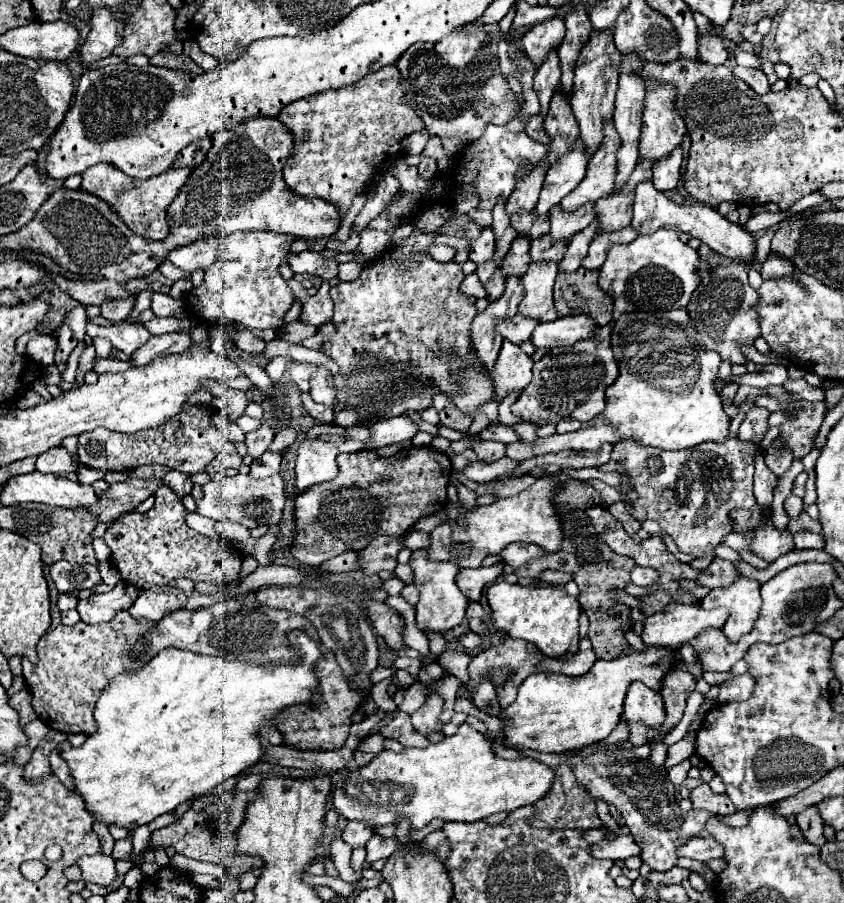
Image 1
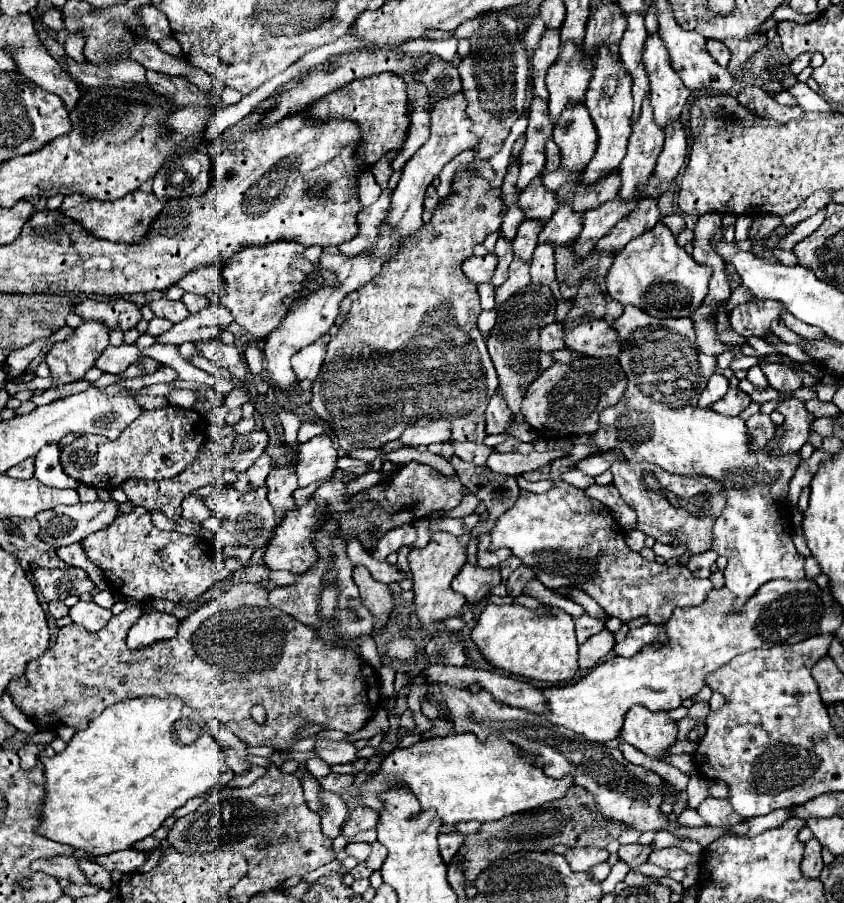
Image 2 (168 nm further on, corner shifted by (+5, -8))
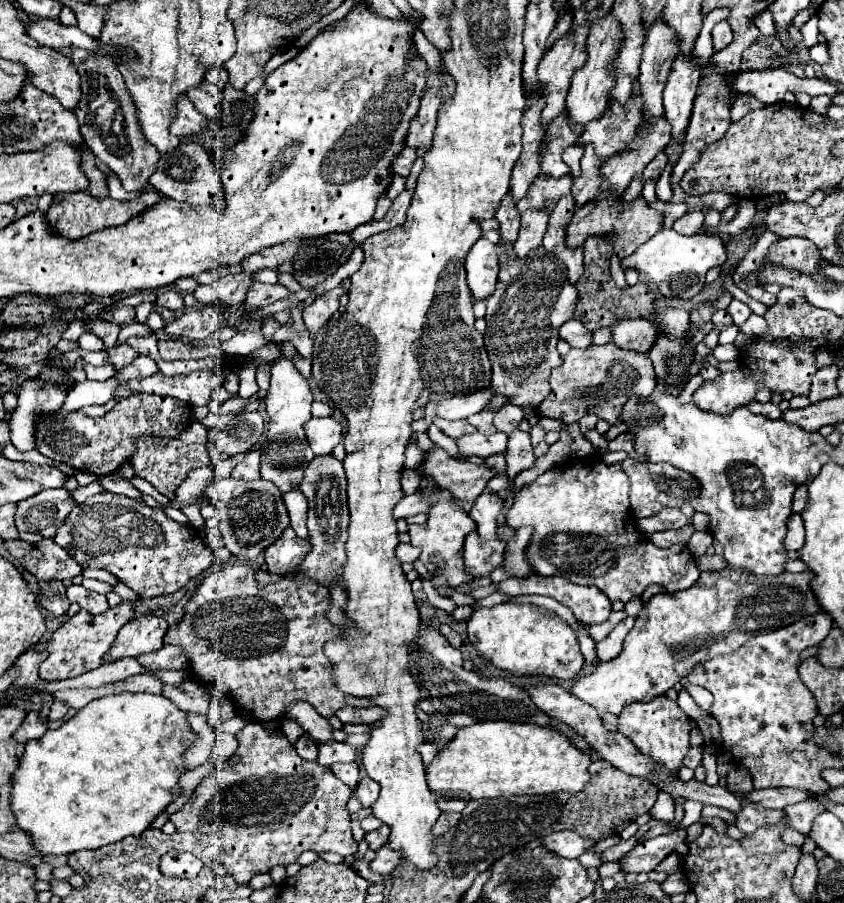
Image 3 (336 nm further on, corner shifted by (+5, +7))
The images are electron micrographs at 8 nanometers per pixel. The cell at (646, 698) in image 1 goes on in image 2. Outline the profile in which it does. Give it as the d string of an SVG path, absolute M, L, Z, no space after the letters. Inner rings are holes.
M635 704L625 714L621 738L649 756L663 756L665 748L677 738L677 724L667 712L651 712L645 706Z

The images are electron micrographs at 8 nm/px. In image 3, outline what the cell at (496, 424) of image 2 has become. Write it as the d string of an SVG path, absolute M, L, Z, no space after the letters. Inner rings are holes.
M509 403L509 405L505 405L505 407L495 415L495 421L493 421L493 423L495 423L497 431L501 431L501 433L505 433L505 435L511 435L513 431L519 429L519 425L521 425L523 419L525 419L523 409Z

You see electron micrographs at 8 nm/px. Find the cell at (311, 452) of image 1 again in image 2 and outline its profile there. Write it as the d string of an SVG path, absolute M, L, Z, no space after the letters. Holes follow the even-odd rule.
M319 434L301 444L297 450L299 488L307 488L311 484L331 478L335 472L337 458L339 454L333 446L333 440L327 434Z

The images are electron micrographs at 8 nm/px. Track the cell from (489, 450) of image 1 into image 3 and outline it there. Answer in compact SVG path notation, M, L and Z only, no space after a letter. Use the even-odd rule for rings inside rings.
M433 417L433 423L443 431L447 433L451 439L459 439L463 435L469 435L475 431L473 425L469 425L467 421L447 421L447 419L441 419L441 417Z

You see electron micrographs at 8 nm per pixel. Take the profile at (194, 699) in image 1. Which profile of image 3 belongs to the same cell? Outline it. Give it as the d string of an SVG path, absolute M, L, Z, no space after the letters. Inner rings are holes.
M121 693L121 695L109 695L109 697L101 697L91 701L89 705L85 705L83 709L77 711L75 717L71 717L69 721L65 721L59 729L49 729L43 737L27 741L25 743L25 753L19 759L19 769L11 775L11 811L15 815L17 827L25 833L29 833L29 837L33 839L35 849L41 855L67 855L67 853L75 853L81 849L99 849L103 845L109 843L117 843L129 835L139 837L149 825L151 821L165 811L165 807L175 799L175 795L171 795L169 789L173 789L179 781L179 777L185 773L183 769L183 753L185 753L185 745L187 741L197 741L199 737L193 735L193 729L189 727L185 713L175 707L167 697L163 695L151 695L151 693Z

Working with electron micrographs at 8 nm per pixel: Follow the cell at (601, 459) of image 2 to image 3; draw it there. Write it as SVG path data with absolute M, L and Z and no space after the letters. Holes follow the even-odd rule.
M625 433L625 435L619 435L617 439L613 439L609 443L609 449L611 451L627 451L629 457L633 457L635 461L647 461L647 455L637 453L637 449L635 449L635 435L631 435L631 433Z

